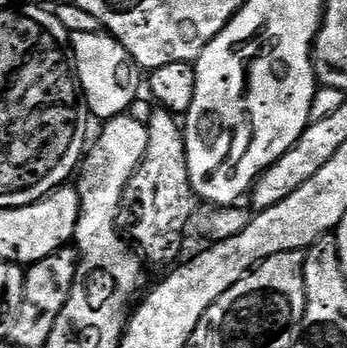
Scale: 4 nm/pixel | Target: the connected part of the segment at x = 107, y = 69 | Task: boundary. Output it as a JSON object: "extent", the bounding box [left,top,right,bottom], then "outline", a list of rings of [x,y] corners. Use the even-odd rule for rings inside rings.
{"extent":[70,31,144,122],"outline":[[[80,31],[70,35],[70,50],[74,52],[74,70],[82,88],[82,100],[86,103],[89,116],[99,117],[99,122],[111,121],[131,112],[138,92],[144,89],[144,73],[138,68],[132,55],[122,44],[103,31]]]}

